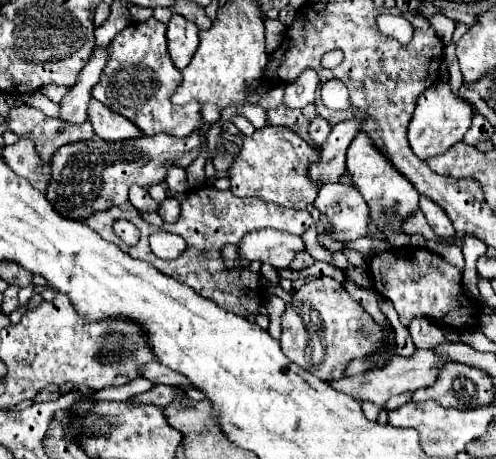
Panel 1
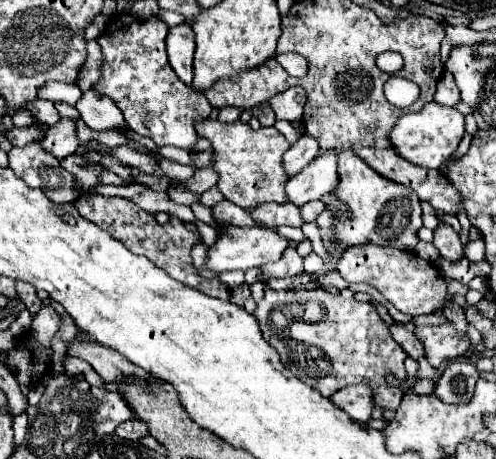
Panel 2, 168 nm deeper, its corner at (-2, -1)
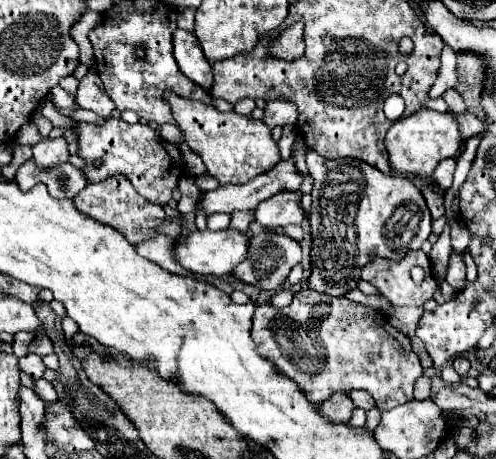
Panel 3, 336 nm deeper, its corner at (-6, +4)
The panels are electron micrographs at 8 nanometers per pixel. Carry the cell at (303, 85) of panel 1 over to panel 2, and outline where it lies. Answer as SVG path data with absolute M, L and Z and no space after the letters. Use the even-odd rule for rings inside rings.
M290 87L284 93L278 93L272 101L270 107L276 113L276 119L284 121L300 121L304 113L304 103L306 103L306 93L302 87Z

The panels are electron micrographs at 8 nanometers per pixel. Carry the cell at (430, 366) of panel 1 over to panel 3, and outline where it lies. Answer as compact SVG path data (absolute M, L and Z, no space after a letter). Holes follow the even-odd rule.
M338 392L334 396L330 396L328 400L324 400L320 404L322 412L326 412L326 416L330 416L330 420L334 422L348 422L352 412L354 412L354 402L346 392Z

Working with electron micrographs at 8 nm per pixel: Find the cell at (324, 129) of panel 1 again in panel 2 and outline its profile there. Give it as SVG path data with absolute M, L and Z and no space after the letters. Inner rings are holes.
M302 135L300 141L294 143L284 155L284 173L286 173L286 177L290 179L290 177L298 175L316 155L318 155L316 139L308 137L308 135Z

